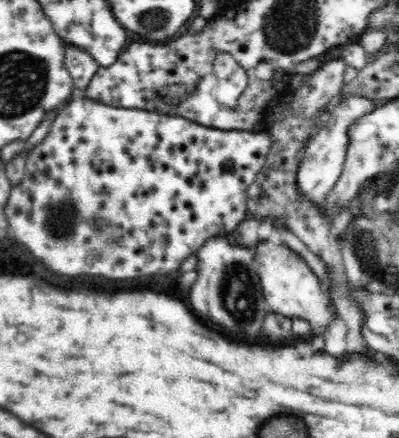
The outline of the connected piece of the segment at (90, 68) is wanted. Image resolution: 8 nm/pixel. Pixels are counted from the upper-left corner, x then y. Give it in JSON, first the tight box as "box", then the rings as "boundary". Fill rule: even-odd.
{"box":[64,44,100,96],"boundary":[[[64,44],[64,51],[64,64],[73,79],[74,88],[79,90],[79,92],[83,92],[82,96],[84,96],[85,88],[87,88],[87,84],[91,82],[91,76],[93,76],[100,67],[95,63],[95,59],[82,48],[77,48],[72,44]]]}

